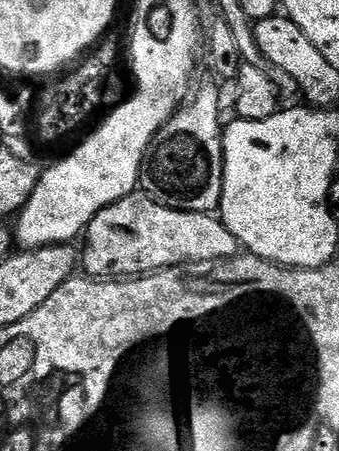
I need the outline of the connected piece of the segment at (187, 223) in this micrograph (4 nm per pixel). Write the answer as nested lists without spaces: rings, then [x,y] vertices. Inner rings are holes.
[[[144,192],[127,195],[102,210],[89,221],[83,235],[85,250],[80,251],[79,262],[84,273],[90,278],[102,280],[124,280],[134,276],[144,276],[154,272],[180,267],[180,262],[221,262],[233,258],[239,251],[239,243],[234,234],[221,223],[220,217],[199,211],[179,211],[165,207]]]

